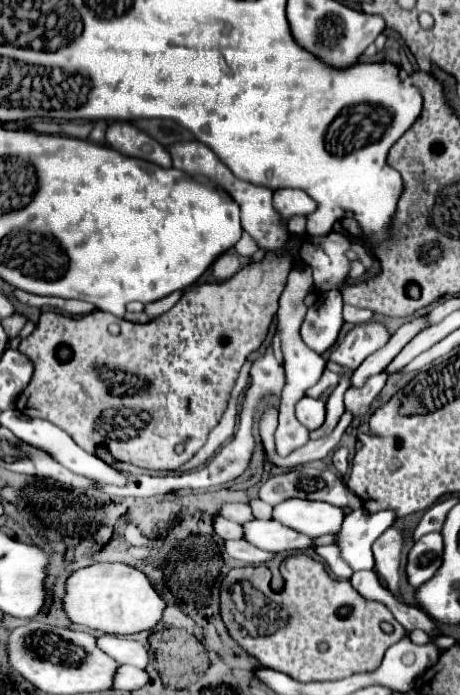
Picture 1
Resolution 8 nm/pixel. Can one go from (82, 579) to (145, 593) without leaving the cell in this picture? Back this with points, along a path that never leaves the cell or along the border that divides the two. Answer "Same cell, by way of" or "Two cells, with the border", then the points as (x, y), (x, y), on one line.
Same cell, by way of (114, 590)

